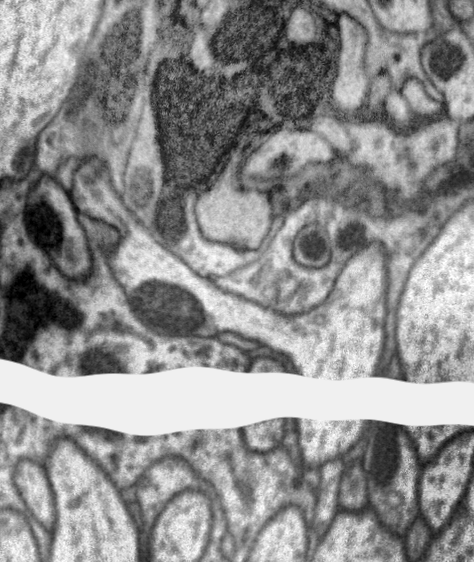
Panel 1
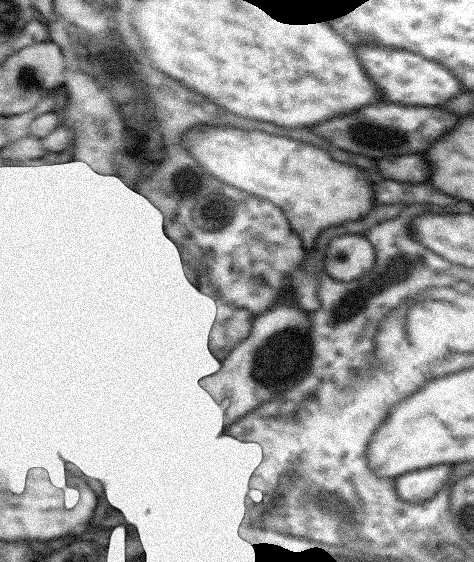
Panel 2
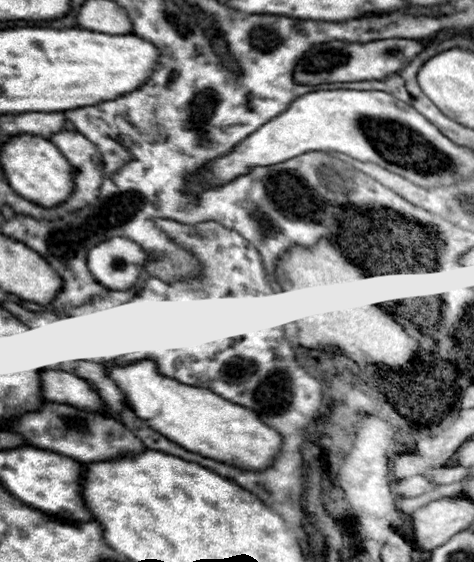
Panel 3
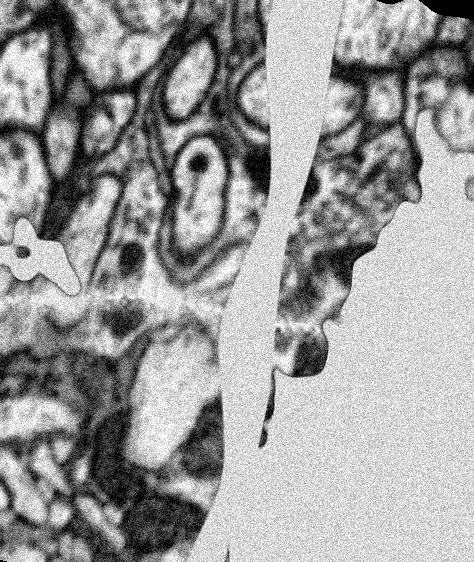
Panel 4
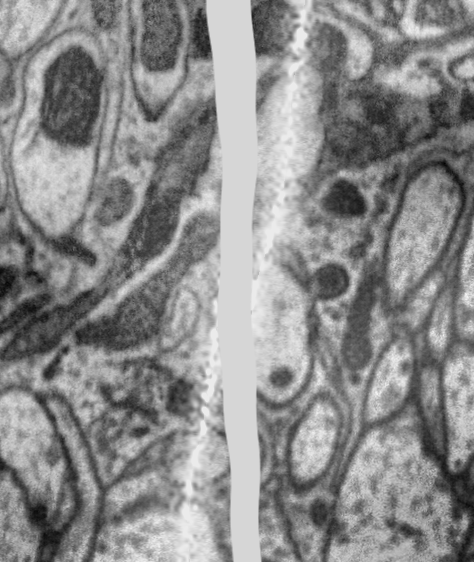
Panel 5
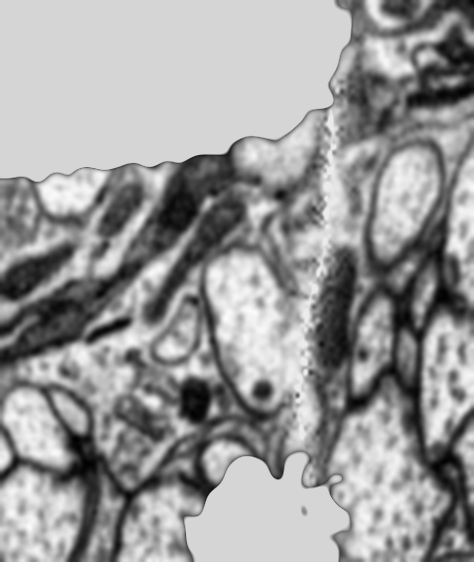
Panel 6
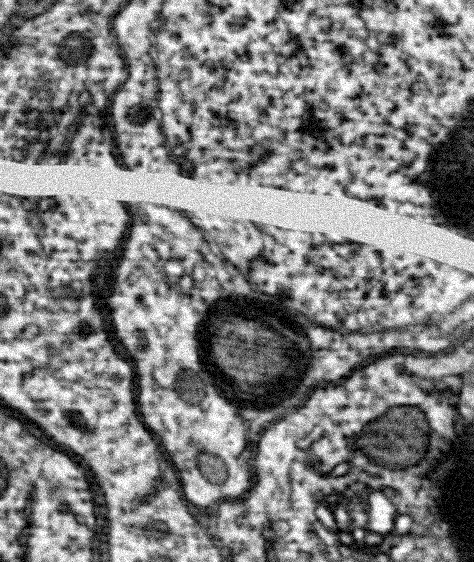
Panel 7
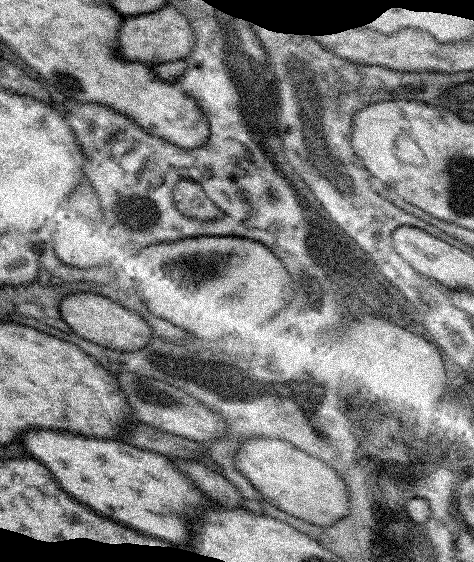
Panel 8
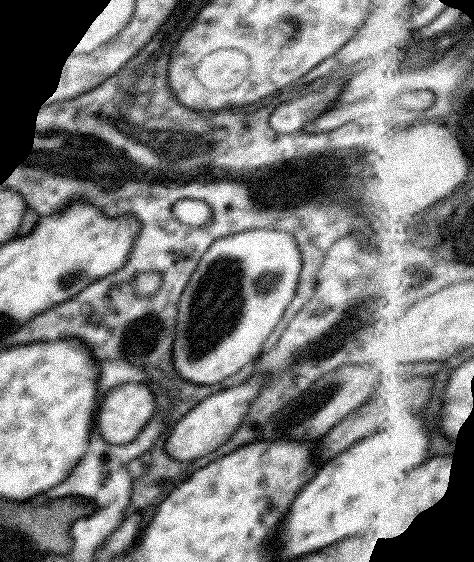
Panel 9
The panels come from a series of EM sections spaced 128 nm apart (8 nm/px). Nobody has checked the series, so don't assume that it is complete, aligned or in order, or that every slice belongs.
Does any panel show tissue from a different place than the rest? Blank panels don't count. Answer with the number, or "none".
7

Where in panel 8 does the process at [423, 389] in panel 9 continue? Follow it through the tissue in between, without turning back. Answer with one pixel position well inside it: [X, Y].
[215, 486]

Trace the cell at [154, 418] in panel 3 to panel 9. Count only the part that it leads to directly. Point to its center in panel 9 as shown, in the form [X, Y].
[444, 325]

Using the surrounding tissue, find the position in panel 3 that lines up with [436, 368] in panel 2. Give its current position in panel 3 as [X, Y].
[56, 120]

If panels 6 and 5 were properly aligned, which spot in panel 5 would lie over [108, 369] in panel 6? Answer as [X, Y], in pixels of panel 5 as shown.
[93, 366]

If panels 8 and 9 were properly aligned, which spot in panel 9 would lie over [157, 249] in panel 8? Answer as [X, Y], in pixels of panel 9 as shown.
[176, 337]

